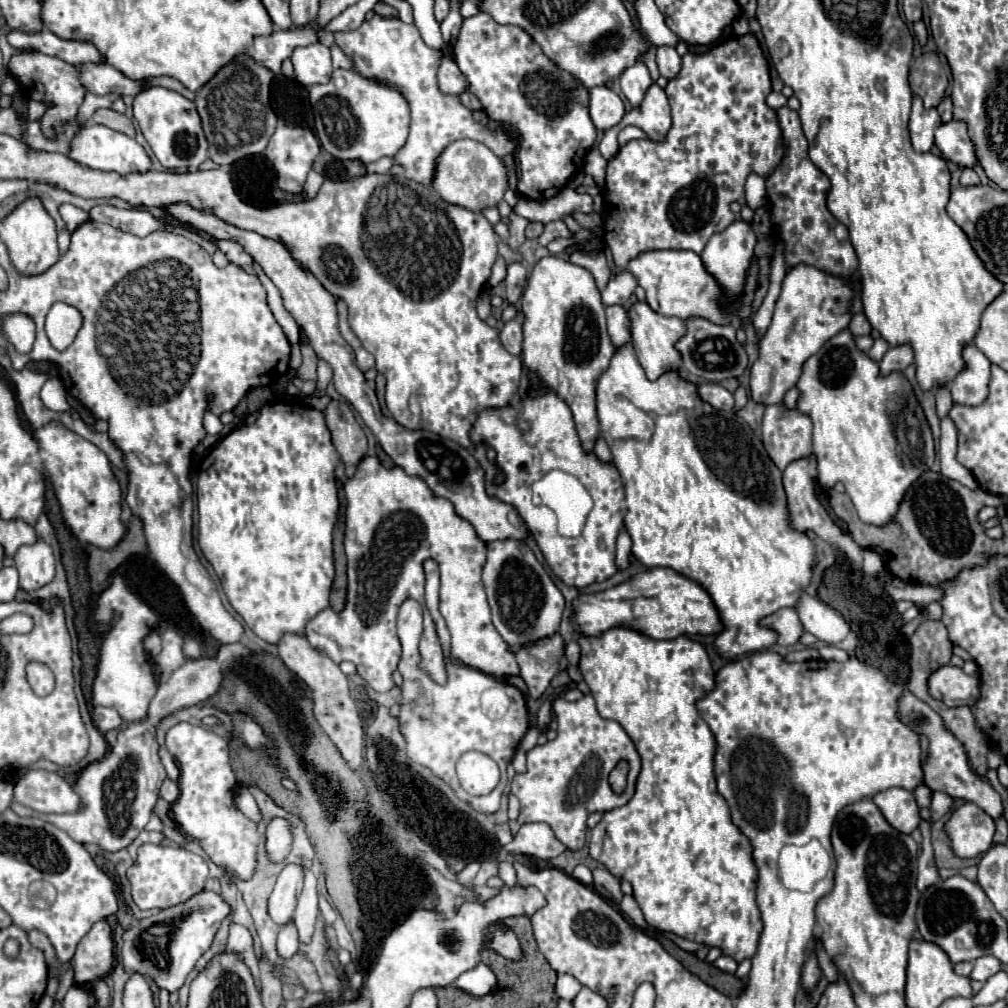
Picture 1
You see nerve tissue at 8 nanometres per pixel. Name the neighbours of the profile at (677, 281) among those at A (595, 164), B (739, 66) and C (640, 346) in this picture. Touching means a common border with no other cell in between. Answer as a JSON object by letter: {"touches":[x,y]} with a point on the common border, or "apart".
{"A":"apart","B":{"touches":[661,249]},"C":{"touches":[663,314]}}

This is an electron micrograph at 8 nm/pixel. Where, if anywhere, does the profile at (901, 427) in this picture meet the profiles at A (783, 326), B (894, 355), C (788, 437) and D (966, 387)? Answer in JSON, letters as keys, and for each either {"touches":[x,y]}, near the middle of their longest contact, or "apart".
{"A":{"touches":[817,352]},"B":{"touches":[887,374]},"C":{"touches":[811,428]},"D":"apart"}

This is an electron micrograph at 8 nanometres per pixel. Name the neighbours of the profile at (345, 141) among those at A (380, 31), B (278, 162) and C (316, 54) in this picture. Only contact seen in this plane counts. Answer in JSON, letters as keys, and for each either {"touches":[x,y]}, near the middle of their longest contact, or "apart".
{"A":{"touches":[400,94]},"B":{"touches":[318,139]},"C":{"touches":[323,83]}}

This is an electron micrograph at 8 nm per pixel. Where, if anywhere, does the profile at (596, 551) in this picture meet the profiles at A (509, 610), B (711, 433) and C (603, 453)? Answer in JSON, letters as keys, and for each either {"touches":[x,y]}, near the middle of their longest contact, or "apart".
{"A":{"touches":[546,567]},"B":{"touches":[624,492]},"C":{"touches":[600,460]}}

